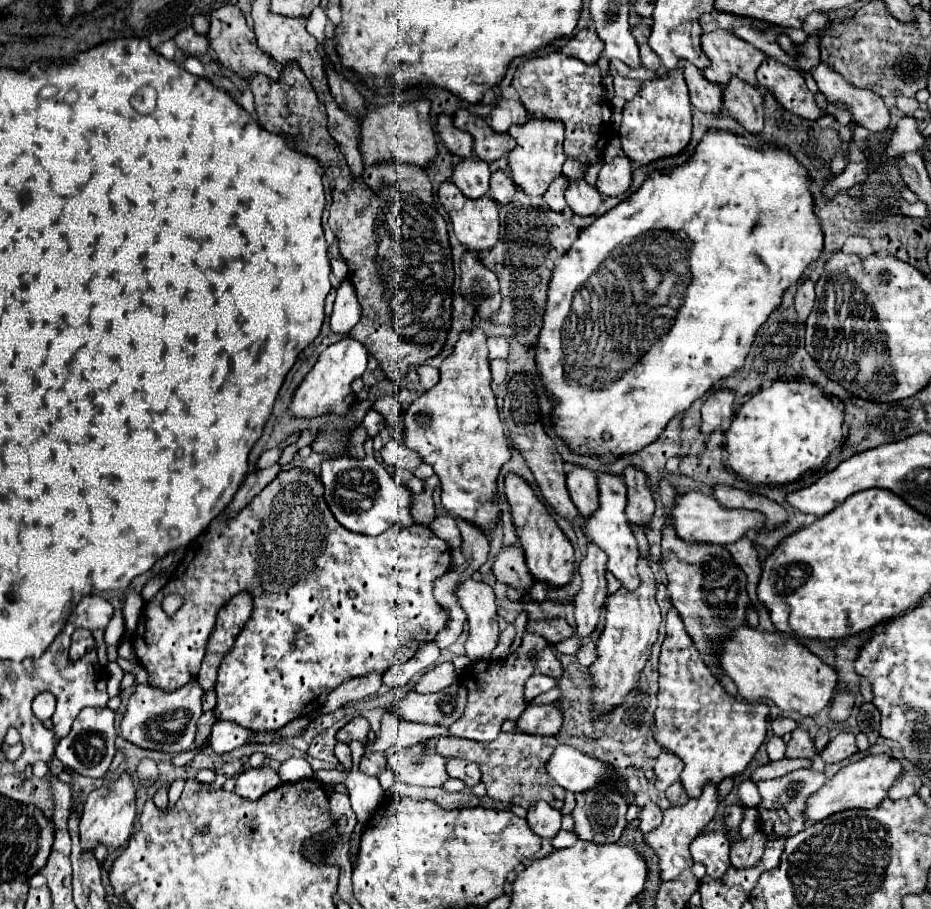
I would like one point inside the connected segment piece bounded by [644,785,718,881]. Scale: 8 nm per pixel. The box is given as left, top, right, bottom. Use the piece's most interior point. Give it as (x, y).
(671, 840)

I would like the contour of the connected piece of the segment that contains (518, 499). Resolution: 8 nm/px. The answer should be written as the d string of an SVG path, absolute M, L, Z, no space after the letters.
M508 475L504 479L504 495L512 511L512 521L516 527L516 533L520 537L520 545L524 549L526 565L532 573L532 577L540 583L546 583L554 589L566 587L574 577L574 549L566 535L558 529L556 521L548 513L546 505L534 495L532 487L518 475Z

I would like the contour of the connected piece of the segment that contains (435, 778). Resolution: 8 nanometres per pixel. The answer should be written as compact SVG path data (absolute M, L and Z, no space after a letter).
M390 747L386 751L386 761L394 771L396 779L404 785L420 787L440 787L446 779L446 759L436 751L424 751L420 755L408 755L404 749Z

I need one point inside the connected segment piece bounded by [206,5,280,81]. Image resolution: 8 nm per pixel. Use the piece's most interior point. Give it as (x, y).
(234, 43)

